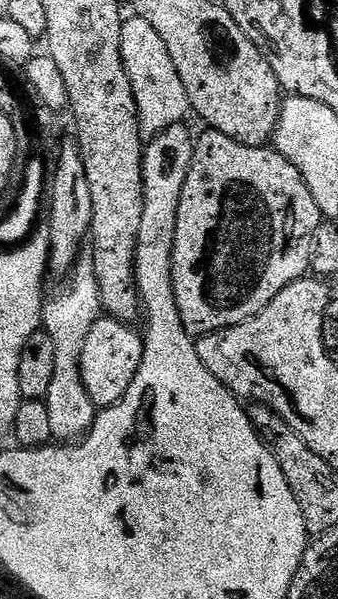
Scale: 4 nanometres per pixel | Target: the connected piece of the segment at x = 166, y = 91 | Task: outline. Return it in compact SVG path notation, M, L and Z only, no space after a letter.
M132 16L123 23L121 60L133 89L141 135L155 136L166 128L181 125L184 117L190 114L186 88L182 88L182 76L178 76L178 68L174 68L174 60L170 60L170 52L166 52L162 36L158 36L158 32L154 32L154 27L146 24L146 20Z

